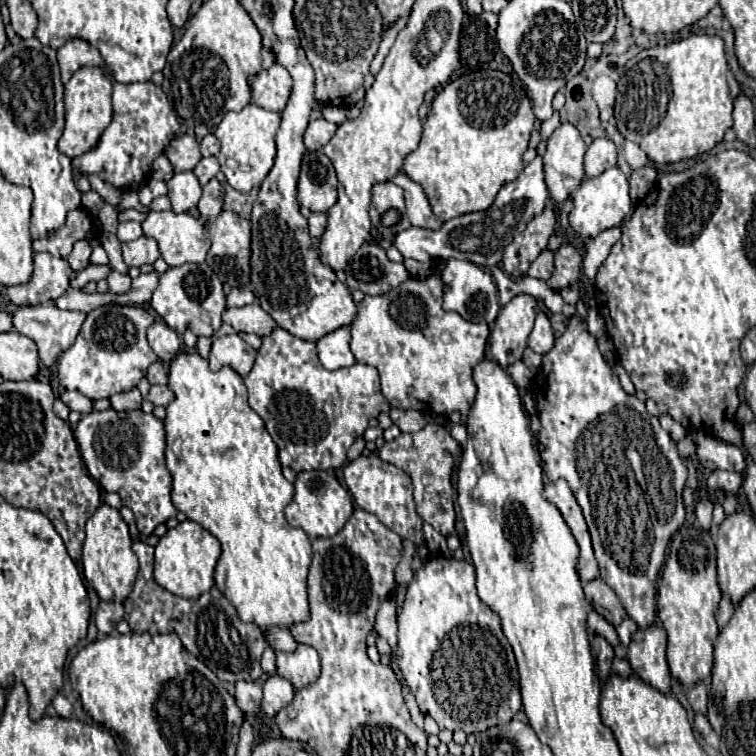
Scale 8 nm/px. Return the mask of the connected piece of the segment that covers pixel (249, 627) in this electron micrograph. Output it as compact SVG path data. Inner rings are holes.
M133 541L133 551L139 557L139 575L131 595L123 603L125 621L133 633L175 633L191 655L201 659L219 679L227 683L255 681L263 675L259 661L267 641L257 625L243 623L237 617L235 607L217 587L203 593L199 599L183 599L165 591L153 581L153 547L143 541Z

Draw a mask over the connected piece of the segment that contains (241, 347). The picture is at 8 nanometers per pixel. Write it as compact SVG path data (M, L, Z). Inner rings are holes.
M237 333L213 339L209 353L209 369L219 371L223 365L229 365L241 377L245 377L255 363L255 349L247 345Z

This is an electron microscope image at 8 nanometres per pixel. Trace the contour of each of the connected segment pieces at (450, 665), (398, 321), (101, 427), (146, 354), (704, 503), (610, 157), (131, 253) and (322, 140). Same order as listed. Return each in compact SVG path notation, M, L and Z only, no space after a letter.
M435 557L435 559L425 561L421 565L421 569L415 571L413 581L407 587L407 599L405 599L405 605L403 605L401 613L397 615L397 623L399 623L399 649L397 649L399 657L397 657L397 663L399 663L407 683L411 687L411 691L417 697L417 705L419 705L421 713L431 715L441 729L449 729L449 731L463 729L465 733L477 735L477 733L483 733L497 723L507 723L513 717L513 713L505 713L505 711L509 711L509 705L513 701L513 691L515 691L515 695L519 693L519 709L521 709L521 685L519 685L519 673L517 673L517 663L515 663L513 649L511 649L511 645L509 645L509 641L503 633L501 619L479 599L477 589L475 589L475 567L469 561L457 561L457 559L445 559L445 557Z
M439 273L429 275L425 281L405 281L399 289L387 295L367 295L357 307L359 315L351 323L351 351L359 363L371 365L379 371L381 393L389 399L391 407L415 409L423 413L449 415L451 411L461 413L461 423L469 415L477 387L473 383L473 367L483 359L487 349L489 329L485 323L469 323L457 313L449 313L441 307L443 303L443 283Z
M115 409L107 411L91 411L89 415L83 415L81 421L75 425L73 435L77 439L81 457L93 477L97 477L97 483L107 491L107 493L119 493L123 503L133 511L137 529L143 537L151 535L153 529L159 523L165 523L169 517L175 517L177 509L171 503L171 475L165 463L165 425L159 421L153 413L143 413L143 411L127 411L127 413L117 413Z
M109 303L87 313L75 343L57 361L61 385L65 389L75 389L93 401L137 387L137 383L147 375L149 365L157 361L157 355L145 337L151 323L155 323L155 315L141 305Z
M707 497L699 499L695 513L697 513L699 525L701 525L705 531L709 531L709 527L711 527L711 511L713 511L713 503L711 503Z
M595 139L585 153L585 177L593 179L617 163L615 143L609 139Z
M139 237L135 241L123 243L123 259L129 267L141 267L143 263L153 263L159 257L157 243L149 237Z
M315 119L309 123L307 131L305 131L305 147L309 151L317 151L321 147L325 147L325 143L329 143L329 139L335 135L337 125L325 119Z

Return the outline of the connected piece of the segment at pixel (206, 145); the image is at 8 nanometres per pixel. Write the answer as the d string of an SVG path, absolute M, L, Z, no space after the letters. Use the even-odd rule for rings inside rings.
M213 133L205 135L201 141L201 155L203 157L211 157L211 155L219 155L219 141Z

